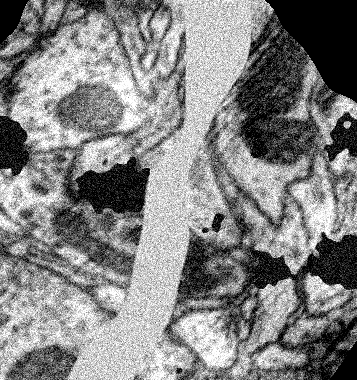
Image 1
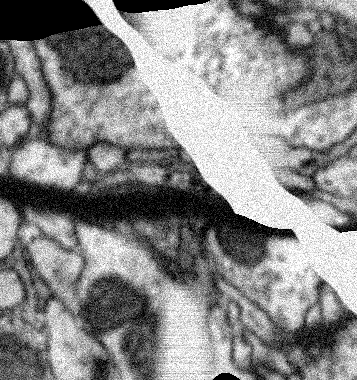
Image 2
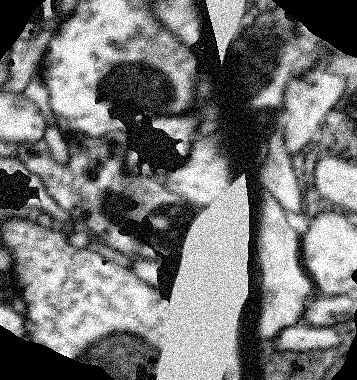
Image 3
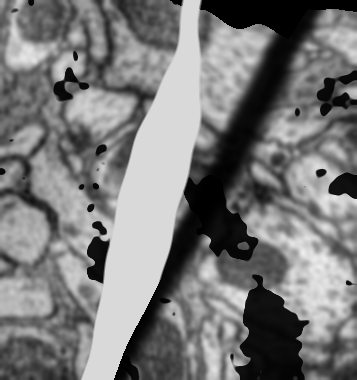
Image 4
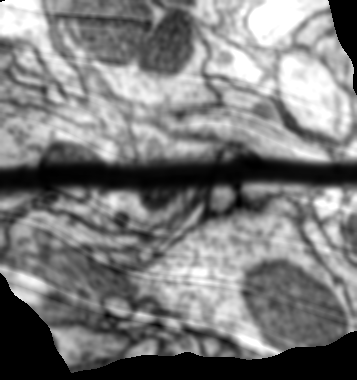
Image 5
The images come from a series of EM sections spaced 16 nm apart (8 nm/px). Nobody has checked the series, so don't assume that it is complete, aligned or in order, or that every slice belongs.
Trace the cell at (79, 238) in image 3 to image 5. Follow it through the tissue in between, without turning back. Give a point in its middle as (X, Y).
(145, 253)

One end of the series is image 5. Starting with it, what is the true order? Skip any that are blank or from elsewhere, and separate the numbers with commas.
5, 4, 1, 2, 3

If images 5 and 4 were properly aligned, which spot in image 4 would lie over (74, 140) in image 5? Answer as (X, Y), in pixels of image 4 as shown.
(236, 289)

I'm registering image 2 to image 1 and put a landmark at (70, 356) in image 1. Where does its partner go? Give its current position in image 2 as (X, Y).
(103, 77)

